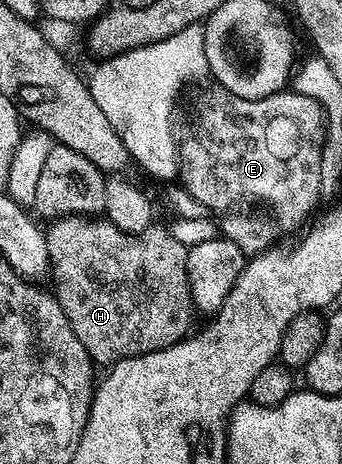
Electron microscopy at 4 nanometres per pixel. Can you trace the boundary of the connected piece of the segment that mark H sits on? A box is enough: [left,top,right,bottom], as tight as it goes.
[45,215,192,367]

